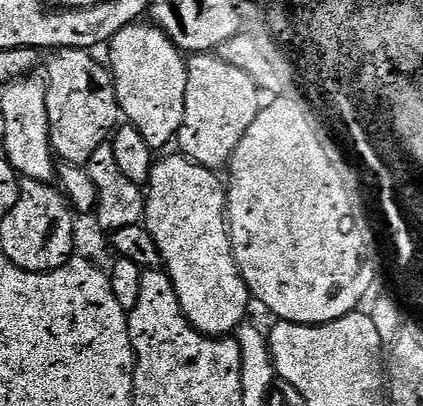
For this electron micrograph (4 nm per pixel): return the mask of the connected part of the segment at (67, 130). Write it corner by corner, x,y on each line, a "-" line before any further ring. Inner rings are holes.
61,48
52,56
55,57
48,62
45,75
51,151
64,164
86,166
97,146
108,143
120,123
115,81
110,71
91,57
94,55
90,51

